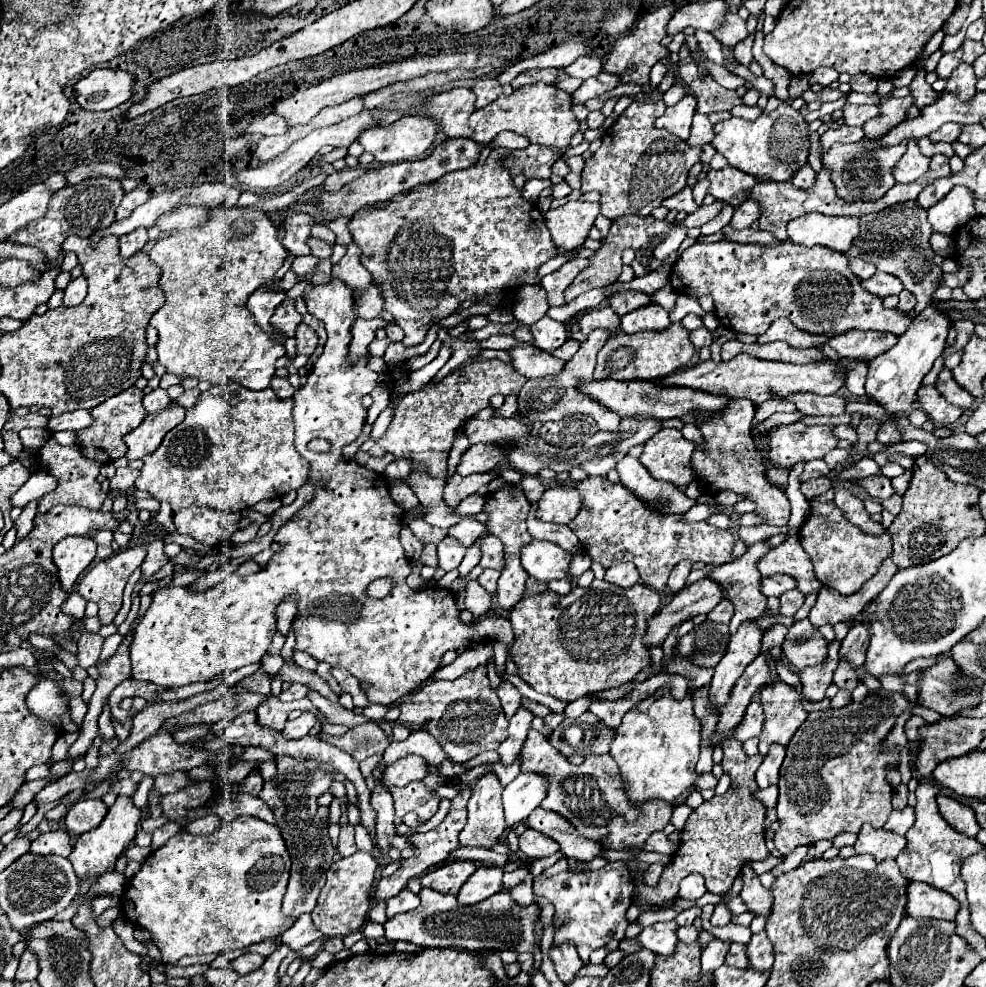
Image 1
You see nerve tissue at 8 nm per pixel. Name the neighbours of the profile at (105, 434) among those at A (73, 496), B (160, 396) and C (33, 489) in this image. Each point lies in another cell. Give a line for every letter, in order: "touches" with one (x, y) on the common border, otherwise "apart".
A: touches (85, 457)
B: touches (143, 405)
C: apart

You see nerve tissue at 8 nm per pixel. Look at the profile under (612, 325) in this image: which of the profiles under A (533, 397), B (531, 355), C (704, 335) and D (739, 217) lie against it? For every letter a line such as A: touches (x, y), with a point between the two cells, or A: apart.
A: touches (600, 329)
B: apart
C: apart
D: apart

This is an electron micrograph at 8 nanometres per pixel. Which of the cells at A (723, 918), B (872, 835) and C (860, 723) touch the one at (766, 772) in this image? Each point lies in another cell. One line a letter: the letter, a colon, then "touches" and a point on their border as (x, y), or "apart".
A: apart
B: apart
C: touches (781, 765)

